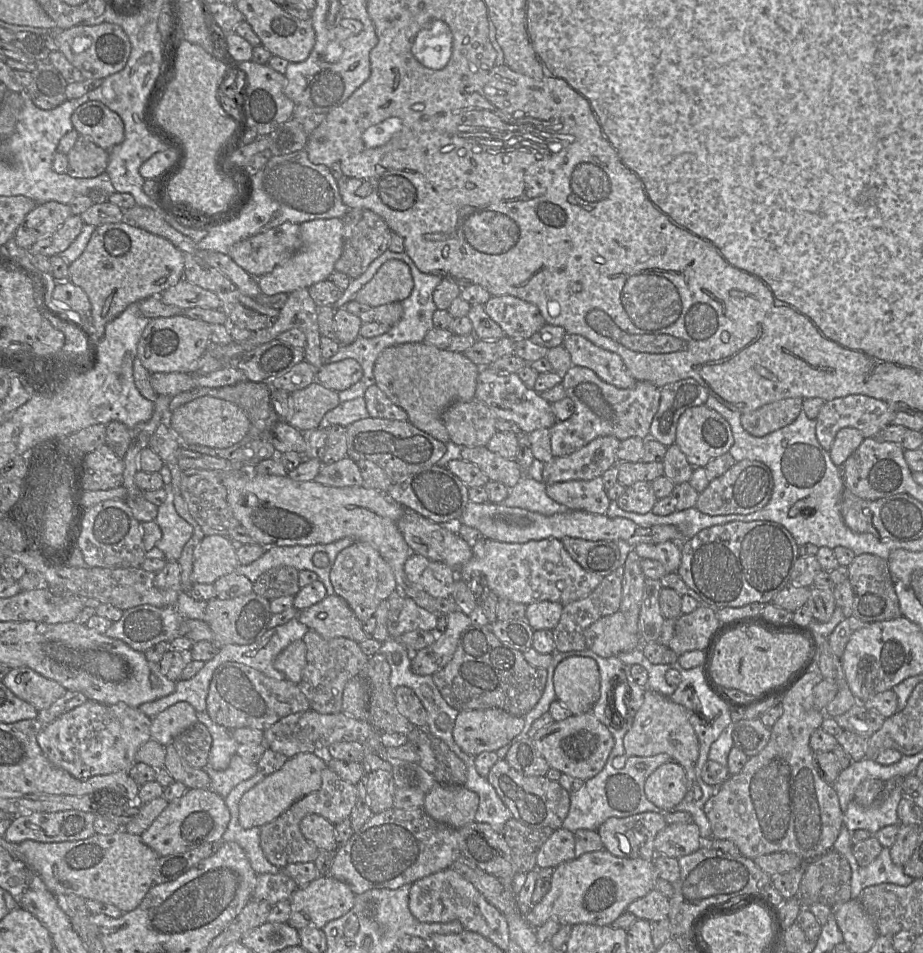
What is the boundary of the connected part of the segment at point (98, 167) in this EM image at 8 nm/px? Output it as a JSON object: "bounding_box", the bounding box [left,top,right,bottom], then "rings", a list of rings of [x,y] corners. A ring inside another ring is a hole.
{"bounding_box":[67,135,109,178],"rings":[[[79,135],[67,153],[67,174],[74,178],[94,178],[106,171],[109,152],[88,138]]]}

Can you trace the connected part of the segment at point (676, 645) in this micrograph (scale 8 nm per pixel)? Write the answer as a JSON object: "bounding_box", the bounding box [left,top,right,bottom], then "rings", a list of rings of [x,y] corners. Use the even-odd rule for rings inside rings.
{"bounding_box":[668,605,721,655],"rings":[[[700,605],[675,620],[673,636],[668,646],[678,655],[693,650],[707,653],[721,623],[713,608]]]}

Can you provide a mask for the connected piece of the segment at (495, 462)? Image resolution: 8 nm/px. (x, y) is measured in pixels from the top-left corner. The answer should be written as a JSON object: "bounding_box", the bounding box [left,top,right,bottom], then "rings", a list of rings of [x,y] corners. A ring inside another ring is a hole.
{"bounding_box":[461,447,522,489],"rings":[[[462,447],[461,460],[476,465],[490,481],[504,484],[509,489],[522,477],[516,460],[509,460],[491,452],[487,447]]]}

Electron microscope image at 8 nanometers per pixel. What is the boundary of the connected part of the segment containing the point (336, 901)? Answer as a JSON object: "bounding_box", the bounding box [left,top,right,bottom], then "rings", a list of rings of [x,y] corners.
{"bounding_box":[288,875,355,930],"rings":[[[320,875],[292,894],[288,923],[296,930],[304,927],[322,930],[328,922],[348,913],[354,906],[355,897],[345,882],[330,875]]]}

